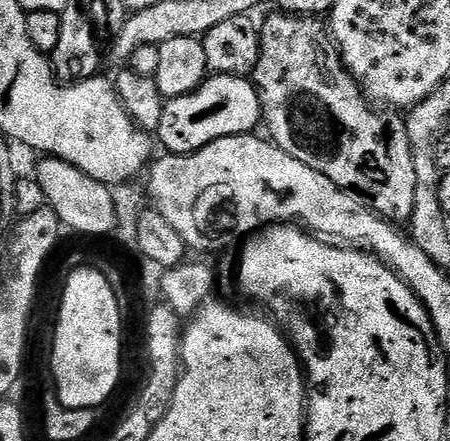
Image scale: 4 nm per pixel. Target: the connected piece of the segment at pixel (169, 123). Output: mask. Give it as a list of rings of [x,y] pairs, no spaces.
[[[210,74],[191,94],[166,99],[155,136],[166,153],[189,156],[219,138],[250,135],[261,123],[261,103],[252,79]]]

